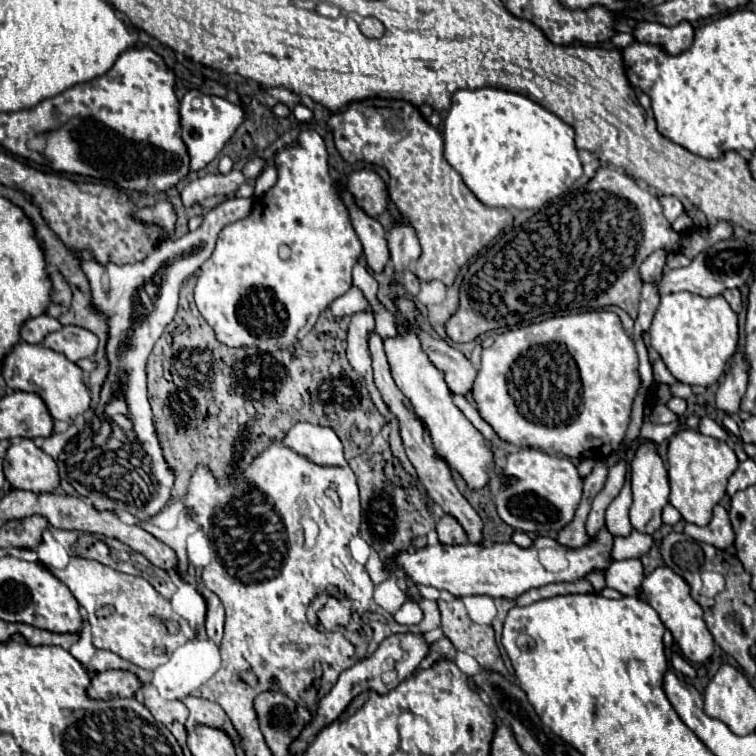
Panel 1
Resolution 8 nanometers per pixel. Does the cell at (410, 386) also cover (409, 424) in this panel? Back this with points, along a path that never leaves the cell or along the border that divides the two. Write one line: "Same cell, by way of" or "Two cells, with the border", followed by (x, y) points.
Two cells, with the border (393, 377), (397, 388), (400, 388), (400, 391), (409, 399), (413, 412), (416, 412), (416, 415), (421, 419), (421, 424), (424, 424), (428, 431)

